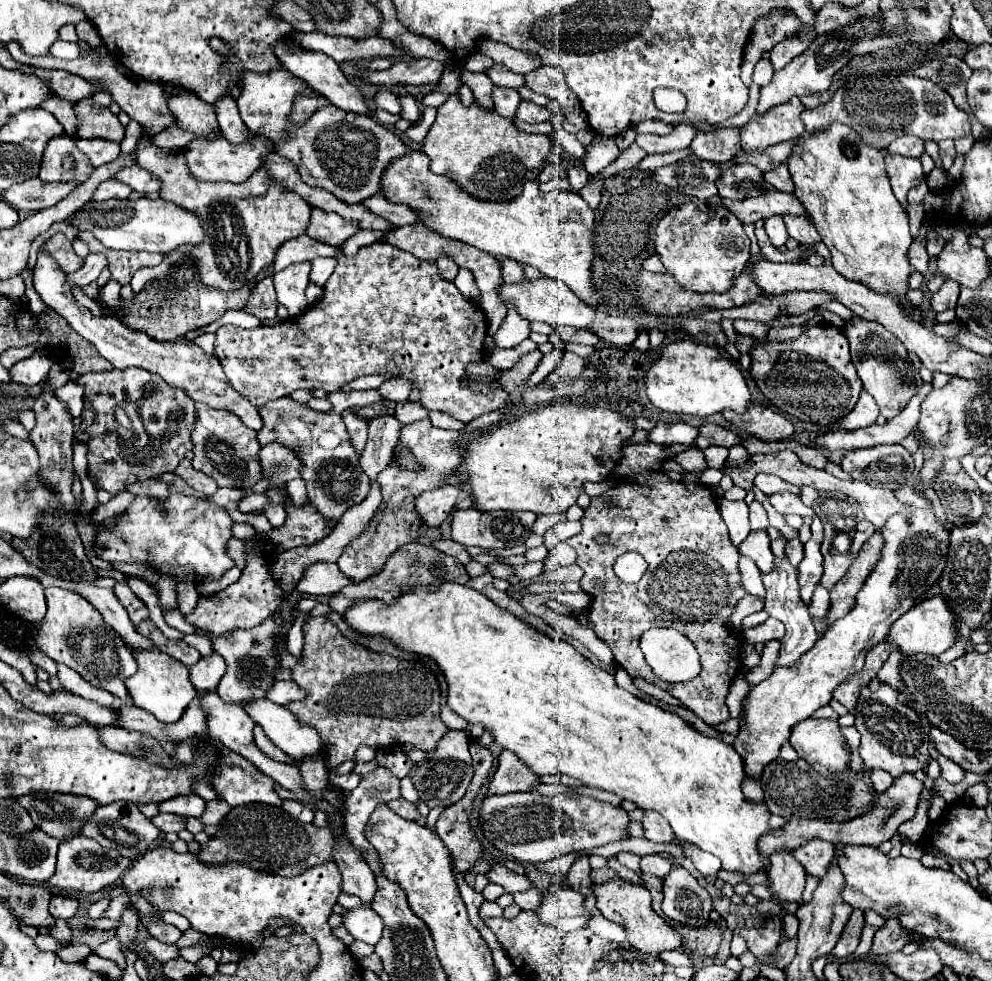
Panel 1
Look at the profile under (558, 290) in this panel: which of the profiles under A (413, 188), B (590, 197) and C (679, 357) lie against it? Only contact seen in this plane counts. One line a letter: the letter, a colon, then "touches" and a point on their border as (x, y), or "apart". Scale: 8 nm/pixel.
A: touches (570, 290)
B: apart
C: apart

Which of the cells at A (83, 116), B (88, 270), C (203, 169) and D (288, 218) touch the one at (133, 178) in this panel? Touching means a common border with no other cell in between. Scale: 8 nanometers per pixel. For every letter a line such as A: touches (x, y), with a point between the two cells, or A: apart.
A: apart
B: apart
C: apart
D: touches (152, 173)

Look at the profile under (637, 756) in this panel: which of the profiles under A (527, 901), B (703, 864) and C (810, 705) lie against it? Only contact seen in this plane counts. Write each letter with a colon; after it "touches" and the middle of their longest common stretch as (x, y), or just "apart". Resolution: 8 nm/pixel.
A: apart
B: touches (707, 852)
C: touches (742, 759)

